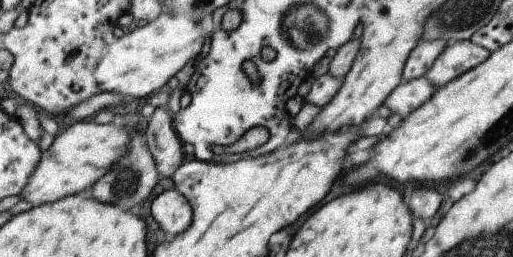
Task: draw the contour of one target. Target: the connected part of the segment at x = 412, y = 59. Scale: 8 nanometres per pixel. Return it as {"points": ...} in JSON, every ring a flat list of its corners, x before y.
{"points":[[444,39,419,41,409,52,408,58,401,70,402,78,417,79,424,76,425,72,432,66,439,52,446,46]]}

